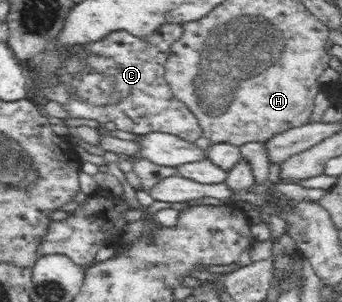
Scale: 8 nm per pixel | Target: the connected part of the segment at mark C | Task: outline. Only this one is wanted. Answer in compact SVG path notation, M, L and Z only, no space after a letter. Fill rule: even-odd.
M163 24L146 38L135 37L129 32L111 32L105 39L91 43L81 51L75 51L69 59L63 59L61 63L60 58L64 52L55 47L53 39L53 42L48 44L42 53L39 53L39 56L23 63L24 70L29 76L35 76L37 81L41 82L39 97L45 97L49 102L57 102L69 114L69 117L93 119L101 125L111 122L115 124L116 129L142 135L151 132L173 134L193 143L204 135L203 130L193 113L173 95L164 75L165 62L171 53L171 45L181 35L182 25L179 24ZM54 64L57 64L57 81L54 81L52 77Z

